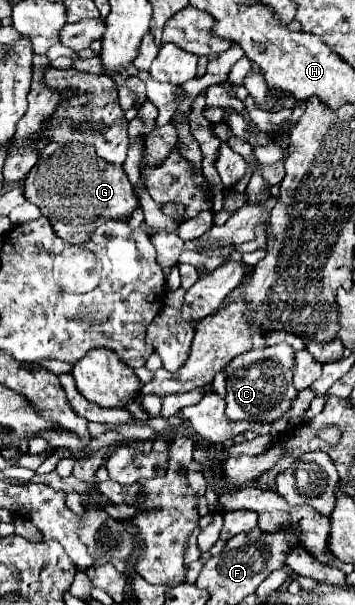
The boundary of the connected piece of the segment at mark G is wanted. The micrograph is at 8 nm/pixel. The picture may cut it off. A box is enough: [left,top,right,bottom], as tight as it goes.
[24,142,138,244]

